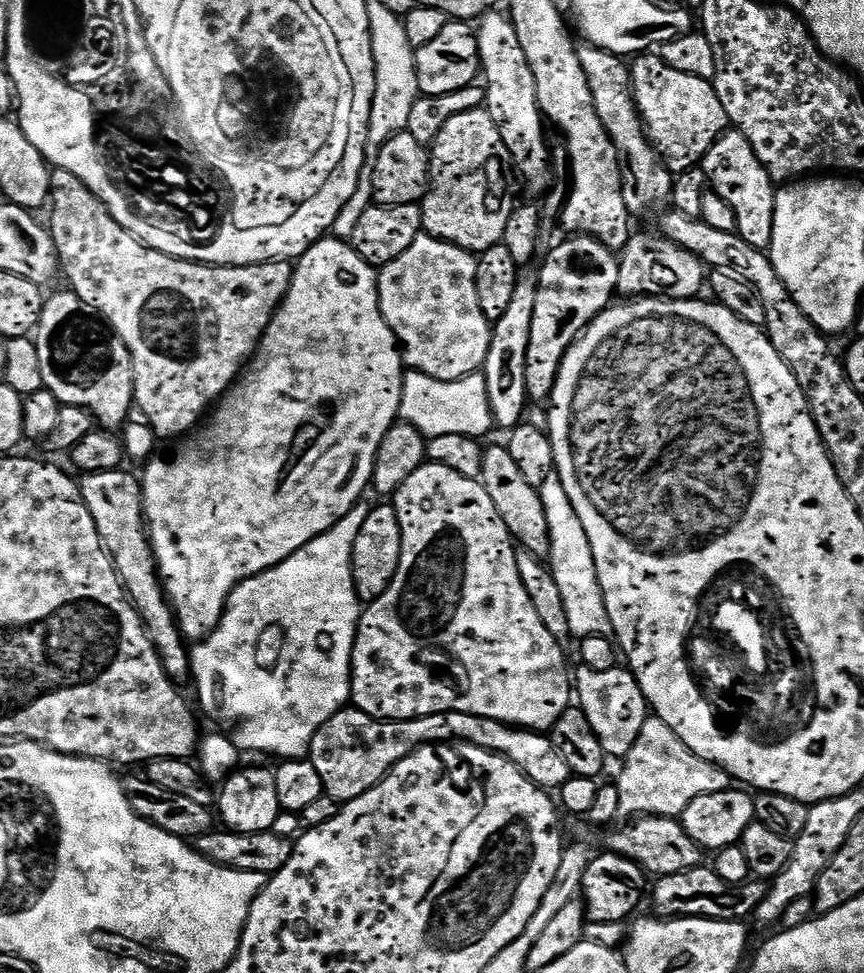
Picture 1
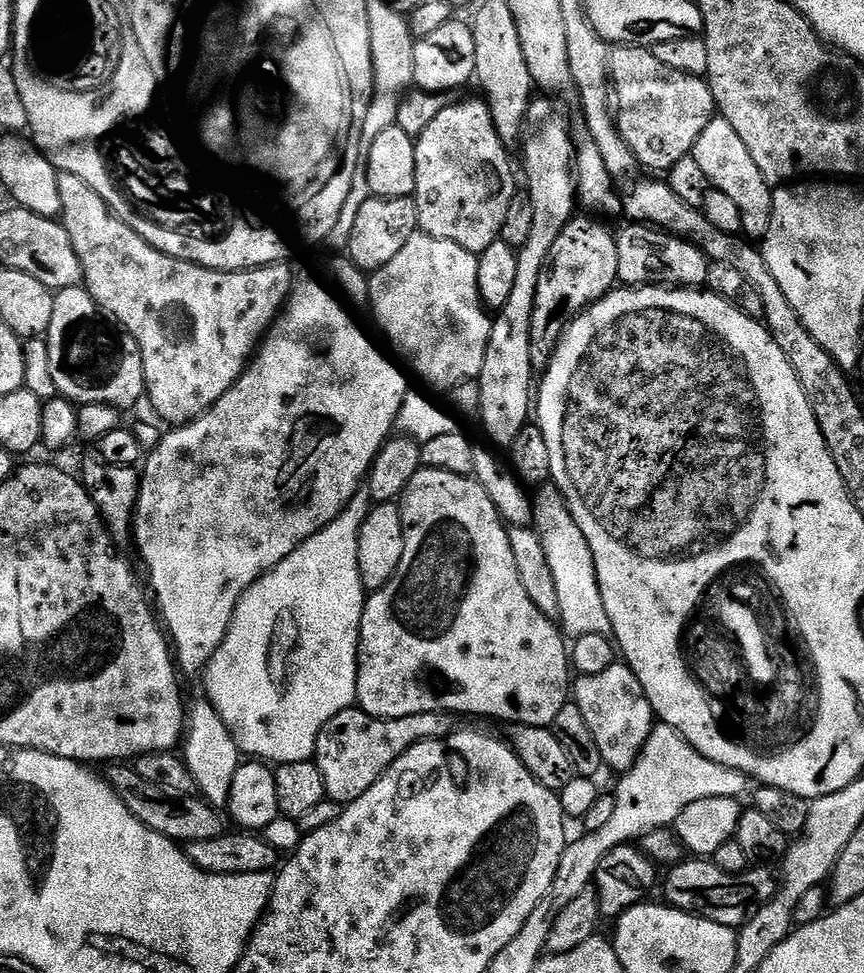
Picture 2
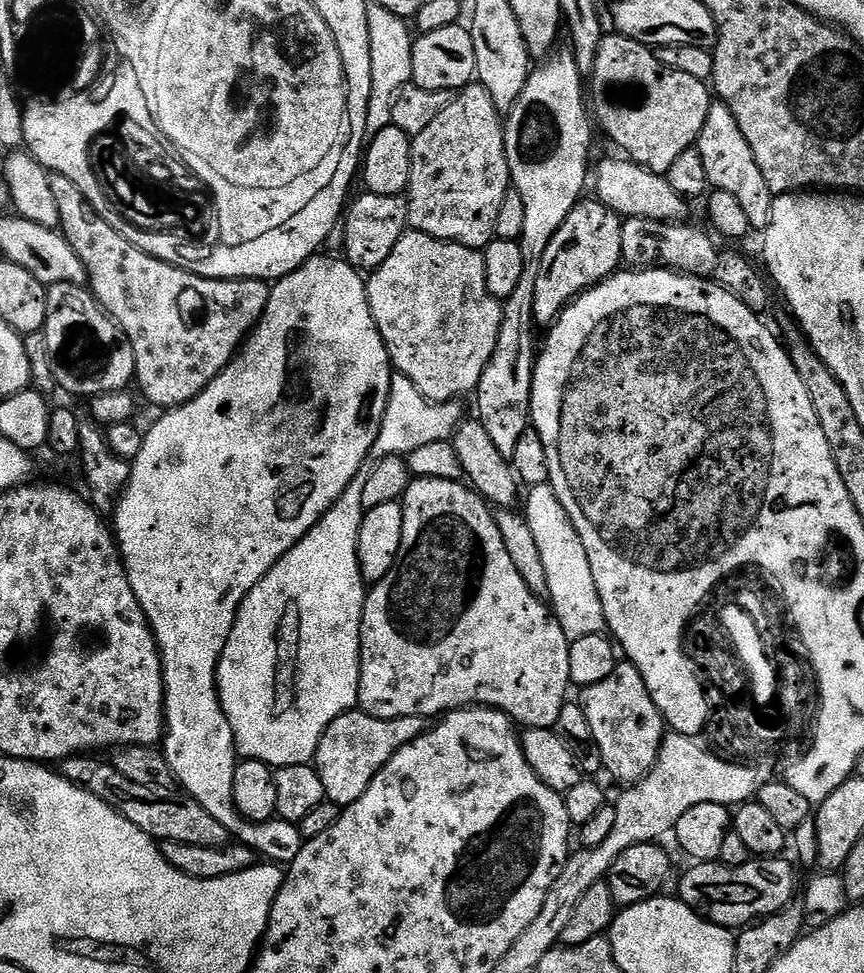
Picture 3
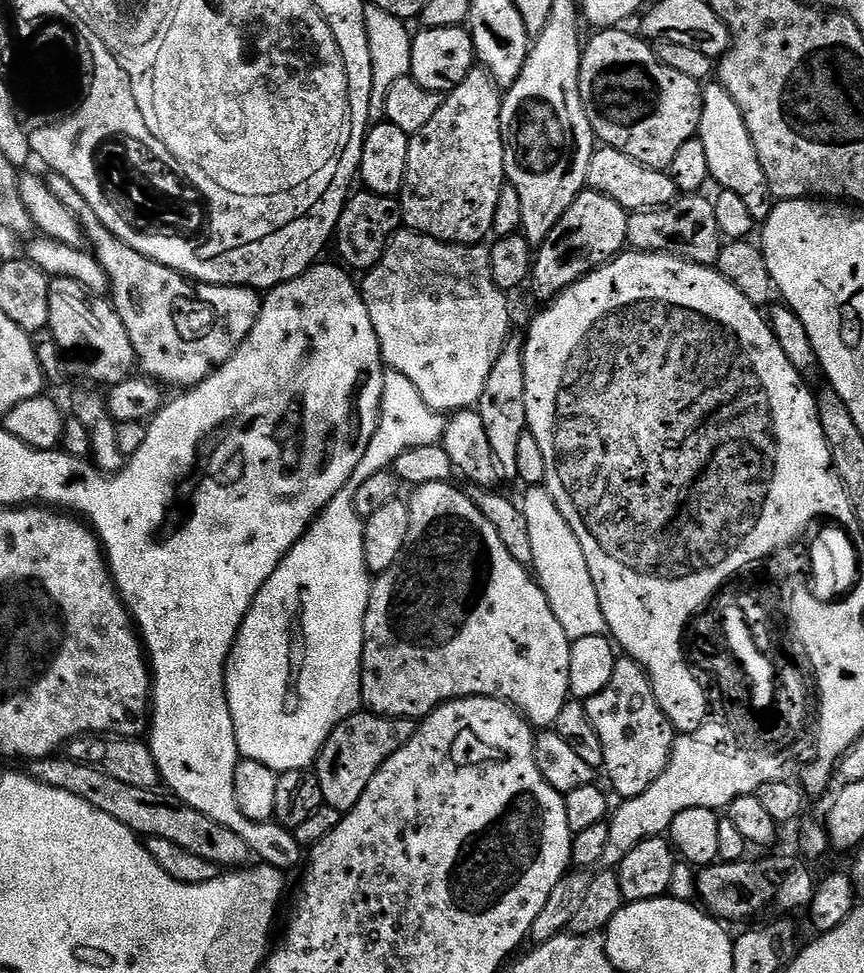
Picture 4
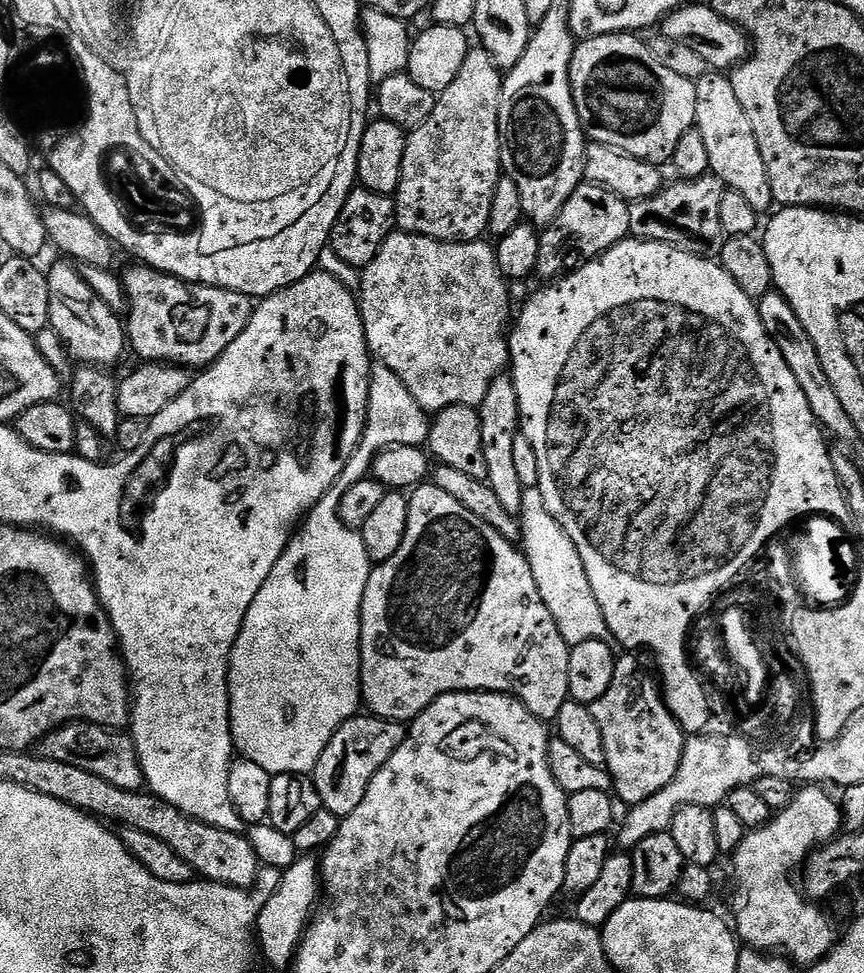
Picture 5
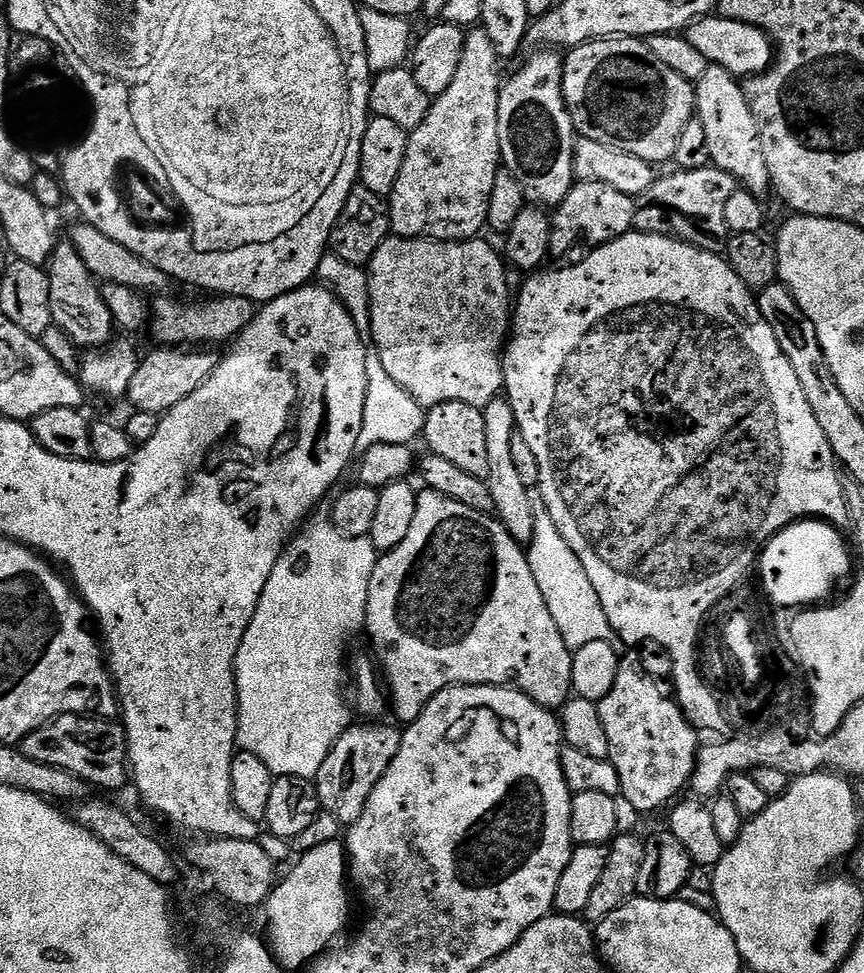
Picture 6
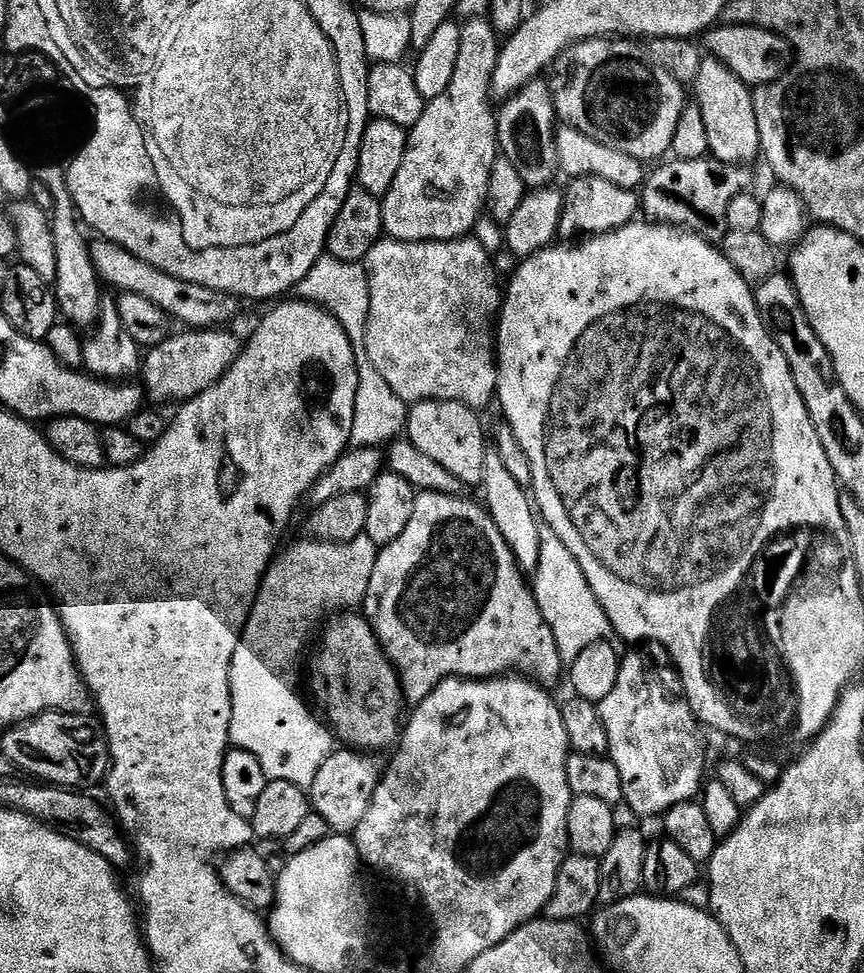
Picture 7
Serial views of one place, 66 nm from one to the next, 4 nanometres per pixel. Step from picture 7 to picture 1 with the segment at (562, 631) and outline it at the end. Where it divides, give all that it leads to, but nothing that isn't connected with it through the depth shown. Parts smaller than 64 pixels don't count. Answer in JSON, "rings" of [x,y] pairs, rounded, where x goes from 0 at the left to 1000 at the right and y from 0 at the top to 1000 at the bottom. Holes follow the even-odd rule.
{"rings":[[[641,487],[632,491],[623,505],[637,545],[637,583],[641,598],[646,598],[650,619],[655,622],[655,636],[660,639],[663,655],[711,655],[711,643],[706,639],[706,631],[701,631],[701,619],[697,602],[692,598],[692,586],[688,582],[688,565],[683,565],[683,553],[678,553],[678,544],[674,541],[659,509],[655,508],[655,499],[650,497],[648,490]]]}

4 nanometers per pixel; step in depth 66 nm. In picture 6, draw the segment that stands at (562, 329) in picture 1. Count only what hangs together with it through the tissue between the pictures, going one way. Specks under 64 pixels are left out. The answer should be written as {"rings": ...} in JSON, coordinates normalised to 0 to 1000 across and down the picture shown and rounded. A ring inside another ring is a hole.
{"rings":[[[674,185],[663,188],[660,199],[641,216],[638,223],[639,239],[637,240],[637,260],[640,264],[653,263],[667,250],[671,243],[682,247],[682,252],[704,251],[733,237],[734,212],[733,202],[720,199],[720,195],[711,195],[711,191],[701,191],[701,187]]]}

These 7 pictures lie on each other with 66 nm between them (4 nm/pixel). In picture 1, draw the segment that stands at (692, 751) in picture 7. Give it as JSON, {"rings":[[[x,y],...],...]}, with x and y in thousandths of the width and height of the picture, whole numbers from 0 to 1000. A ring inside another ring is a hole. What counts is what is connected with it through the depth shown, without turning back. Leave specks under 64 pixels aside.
{"rings":[[[722,684],[696,691],[672,686],[670,690],[669,727],[676,731],[678,738],[683,738],[683,746],[688,746],[692,763],[697,763],[700,778],[727,777],[734,763],[738,763],[738,754],[743,754],[743,746],[752,735],[750,723],[743,713],[743,705],[738,705],[738,697],[734,697],[734,693]]]}

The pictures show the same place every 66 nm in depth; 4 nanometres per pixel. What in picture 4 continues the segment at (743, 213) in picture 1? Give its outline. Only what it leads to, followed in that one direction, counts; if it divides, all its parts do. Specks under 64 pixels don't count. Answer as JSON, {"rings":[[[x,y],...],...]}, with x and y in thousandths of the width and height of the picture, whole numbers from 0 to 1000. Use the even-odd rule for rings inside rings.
{"rings":[[[832,84],[816,85],[810,100],[815,112],[808,143],[817,153],[824,185],[833,188],[832,192],[837,196],[854,199],[876,228],[888,226],[894,218],[896,202],[889,190],[887,175],[882,175],[882,166],[877,166],[877,154],[873,154],[868,134],[863,134],[863,121],[859,121],[859,113],[854,113],[854,105],[845,101],[843,94]]]}

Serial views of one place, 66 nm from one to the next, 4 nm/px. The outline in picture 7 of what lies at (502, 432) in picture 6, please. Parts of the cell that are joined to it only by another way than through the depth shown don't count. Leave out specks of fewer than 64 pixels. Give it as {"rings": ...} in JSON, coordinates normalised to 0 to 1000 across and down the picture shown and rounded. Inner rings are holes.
{"rings":[[[566,462],[563,467],[558,505],[560,505],[559,521],[572,536],[572,541],[576,541],[581,553],[586,553],[586,561],[590,561],[590,565],[597,571],[597,579],[602,581],[603,588],[619,589],[623,569],[627,569],[626,535],[623,533],[623,526],[618,521],[612,503],[600,499],[600,495],[595,495],[594,489],[586,483],[578,464]]]}

